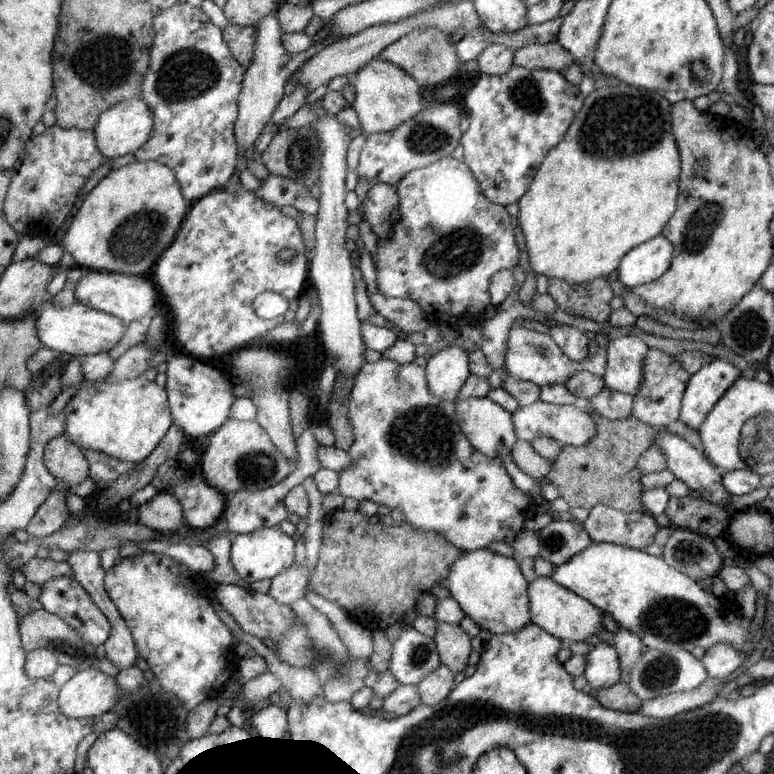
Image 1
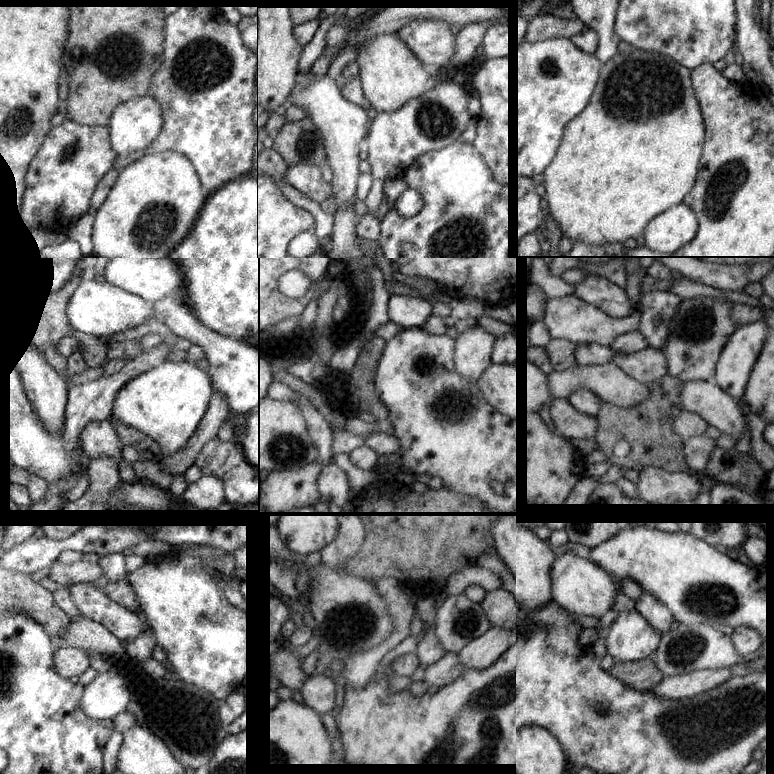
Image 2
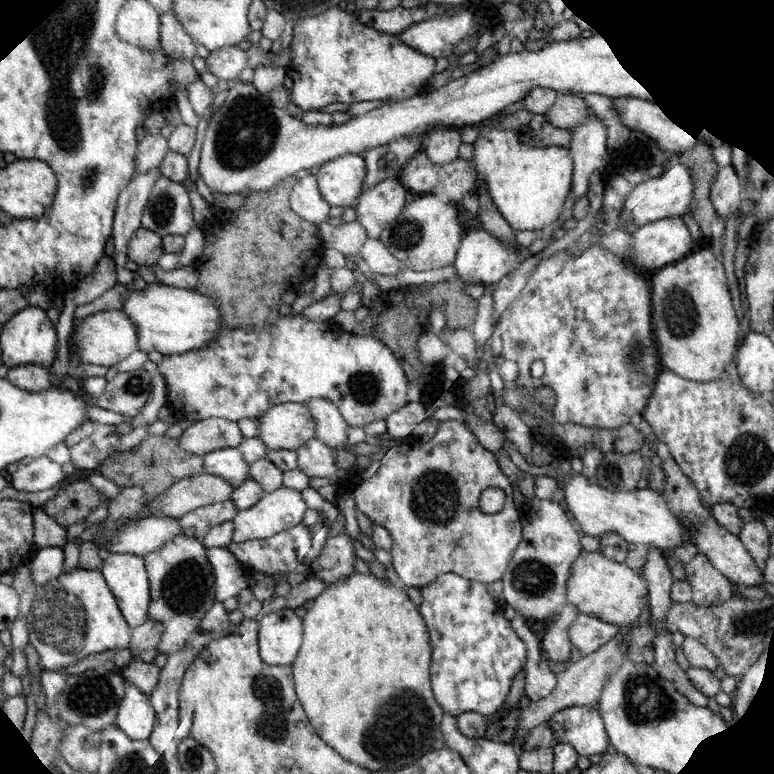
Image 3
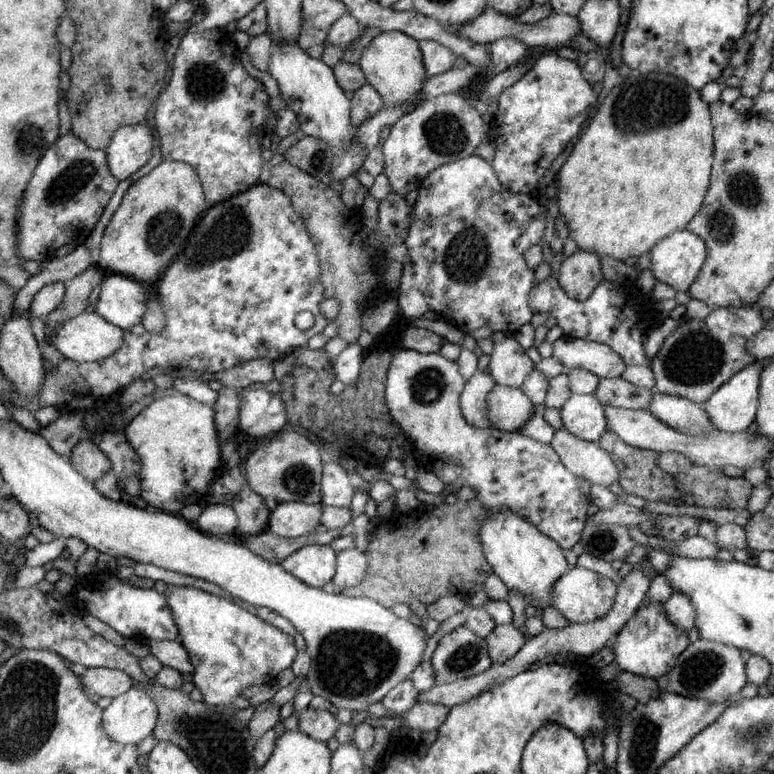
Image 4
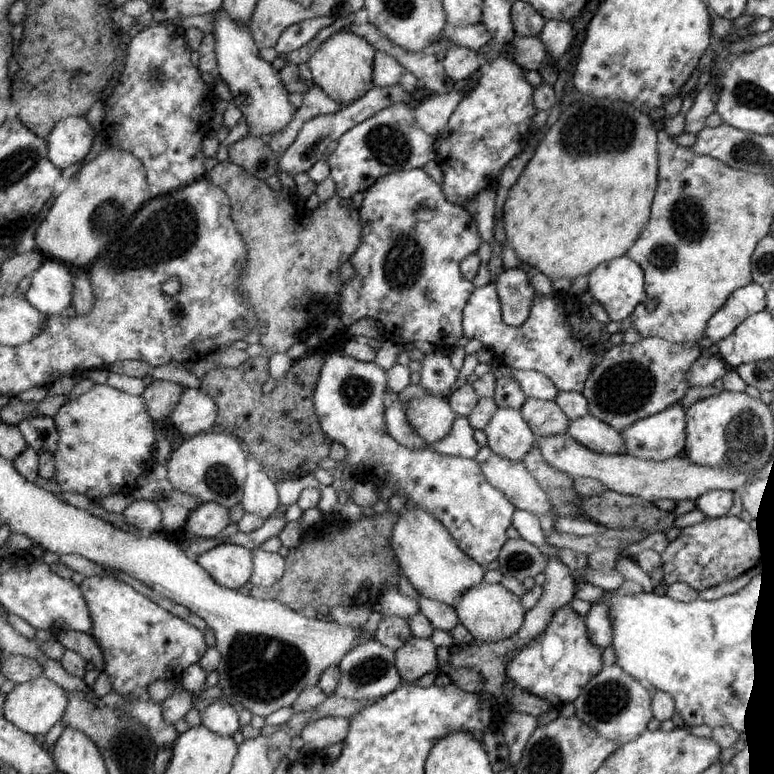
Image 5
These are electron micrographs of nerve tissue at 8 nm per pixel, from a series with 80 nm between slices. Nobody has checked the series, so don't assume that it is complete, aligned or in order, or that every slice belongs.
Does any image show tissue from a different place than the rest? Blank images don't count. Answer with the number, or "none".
none

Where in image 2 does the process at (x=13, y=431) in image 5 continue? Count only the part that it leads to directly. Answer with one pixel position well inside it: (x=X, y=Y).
(x=101, y=439)

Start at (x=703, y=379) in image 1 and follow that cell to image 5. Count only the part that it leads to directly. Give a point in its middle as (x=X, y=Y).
(x=660, y=438)

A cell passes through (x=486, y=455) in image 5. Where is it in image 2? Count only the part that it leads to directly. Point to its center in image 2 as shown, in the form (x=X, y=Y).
(x=571, y=425)

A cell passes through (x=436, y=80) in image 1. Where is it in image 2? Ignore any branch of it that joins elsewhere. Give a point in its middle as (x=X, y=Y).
(x=434, y=42)

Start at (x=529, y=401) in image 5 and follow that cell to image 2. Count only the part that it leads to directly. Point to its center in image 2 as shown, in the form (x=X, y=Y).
(x=650, y=365)

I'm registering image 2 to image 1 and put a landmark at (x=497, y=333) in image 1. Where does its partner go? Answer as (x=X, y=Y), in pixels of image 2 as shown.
(x=534, y=295)

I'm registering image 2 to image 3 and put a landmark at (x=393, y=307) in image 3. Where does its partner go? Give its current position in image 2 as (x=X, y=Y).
(x=345, y=403)

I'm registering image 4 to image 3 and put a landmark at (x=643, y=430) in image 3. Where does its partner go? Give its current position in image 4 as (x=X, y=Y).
(x=267, y=174)

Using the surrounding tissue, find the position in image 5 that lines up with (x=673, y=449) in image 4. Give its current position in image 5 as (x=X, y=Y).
(x=597, y=476)

